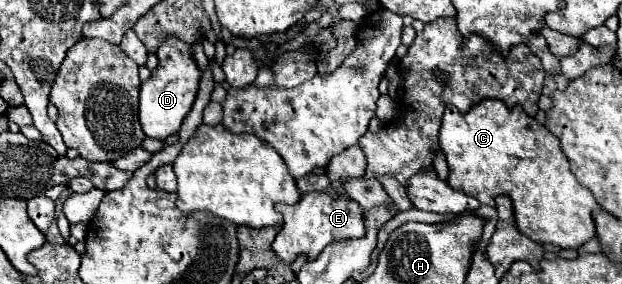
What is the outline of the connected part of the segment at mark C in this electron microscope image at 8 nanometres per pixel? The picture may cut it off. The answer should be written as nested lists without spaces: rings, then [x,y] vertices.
[[[484,99],[474,105],[468,113],[460,113],[456,107],[446,107],[442,117],[442,127],[438,135],[438,145],[448,161],[448,185],[462,191],[480,203],[492,205],[492,197],[508,195],[514,203],[514,217],[520,233],[536,243],[554,243],[560,247],[580,247],[596,235],[592,211],[600,211],[600,205],[592,193],[576,181],[570,171],[570,163],[560,149],[560,141],[544,127],[526,115],[522,107],[508,109],[500,99]]]

